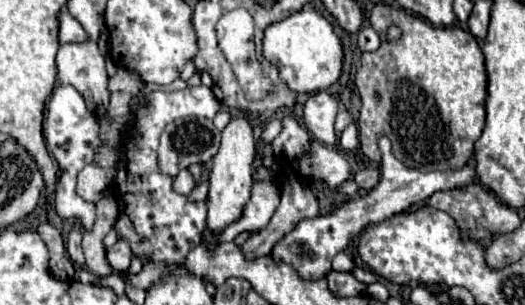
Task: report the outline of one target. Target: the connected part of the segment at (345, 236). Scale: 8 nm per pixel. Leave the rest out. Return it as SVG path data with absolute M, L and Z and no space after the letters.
M386 135L378 137L378 149L382 155L382 165L384 165L384 175L380 177L378 187L374 187L366 195L360 195L360 197L354 197L354 199L342 203L330 215L320 215L314 219L300 221L292 233L288 233L284 239L280 239L274 245L272 255L276 259L290 263L298 271L298 275L304 279L326 277L332 269L330 265L332 265L334 255L344 251L346 245L350 243L350 239L354 235L358 235L366 225L380 223L382 219L388 219L390 215L396 215L398 211L406 211L414 205L424 205L438 191L452 191L458 187L468 187L476 179L476 169L470 163L464 165L462 169L450 169L450 171L422 173L418 169L410 169L400 159L394 157L392 143Z

